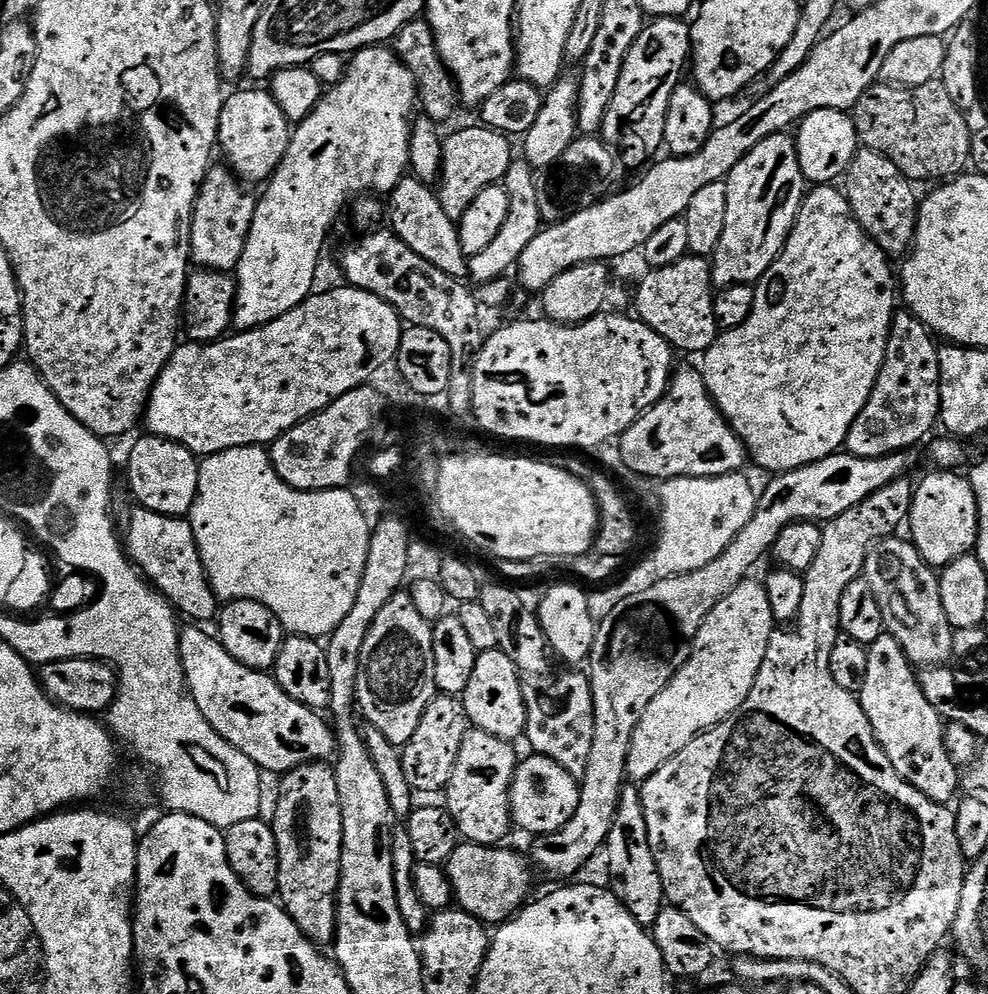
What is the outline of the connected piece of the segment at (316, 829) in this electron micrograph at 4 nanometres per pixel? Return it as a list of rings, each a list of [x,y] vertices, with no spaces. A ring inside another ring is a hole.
[[[331,763],[303,764],[283,773],[276,813],[270,816],[278,842],[278,900],[294,918],[298,930],[317,946],[331,945],[336,938],[336,896],[340,893],[342,862],[342,806],[338,798],[336,770]]]

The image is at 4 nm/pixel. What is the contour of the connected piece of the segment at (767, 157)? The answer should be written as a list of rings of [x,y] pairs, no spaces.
[[[785,131],[758,142],[734,166],[726,183],[726,226],[722,230],[722,242],[718,242],[718,250],[710,260],[712,283],[717,289],[732,284],[755,285],[780,257],[806,195],[795,139]]]

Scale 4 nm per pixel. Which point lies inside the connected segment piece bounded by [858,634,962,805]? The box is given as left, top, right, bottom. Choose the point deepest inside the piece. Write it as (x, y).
(910, 731)

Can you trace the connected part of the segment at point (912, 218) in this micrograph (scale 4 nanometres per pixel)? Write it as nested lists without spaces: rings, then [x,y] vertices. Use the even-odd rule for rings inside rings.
[[[861,147],[852,159],[846,173],[847,180],[848,204],[864,233],[889,257],[903,257],[916,239],[918,196],[916,200],[913,181],[907,180],[890,158],[866,147]]]

